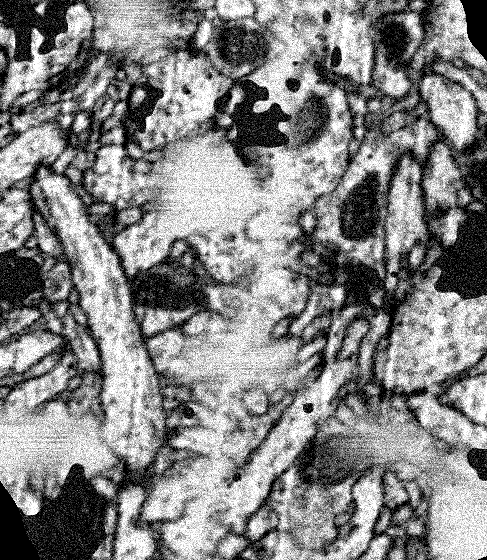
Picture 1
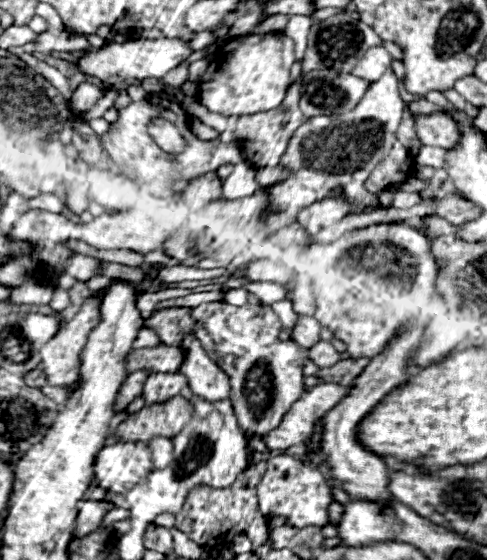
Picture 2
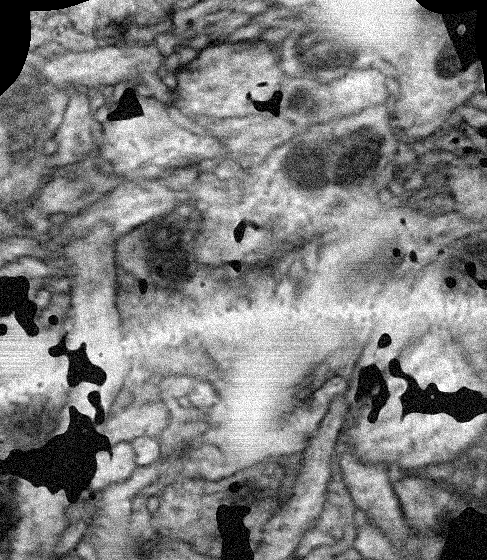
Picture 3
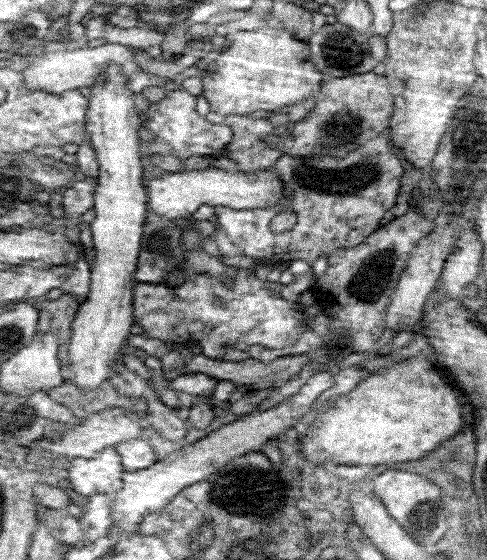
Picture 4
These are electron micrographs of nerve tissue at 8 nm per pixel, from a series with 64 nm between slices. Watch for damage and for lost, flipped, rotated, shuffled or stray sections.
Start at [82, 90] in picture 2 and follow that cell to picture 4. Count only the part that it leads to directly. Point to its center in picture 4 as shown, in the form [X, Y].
[87, 160]

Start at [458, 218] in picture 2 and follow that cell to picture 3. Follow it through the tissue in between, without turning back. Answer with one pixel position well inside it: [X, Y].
[442, 202]

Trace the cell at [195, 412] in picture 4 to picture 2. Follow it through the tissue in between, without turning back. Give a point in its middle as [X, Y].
[205, 378]

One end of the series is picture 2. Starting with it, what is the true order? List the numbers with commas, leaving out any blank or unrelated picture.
2, 3, 1, 4

